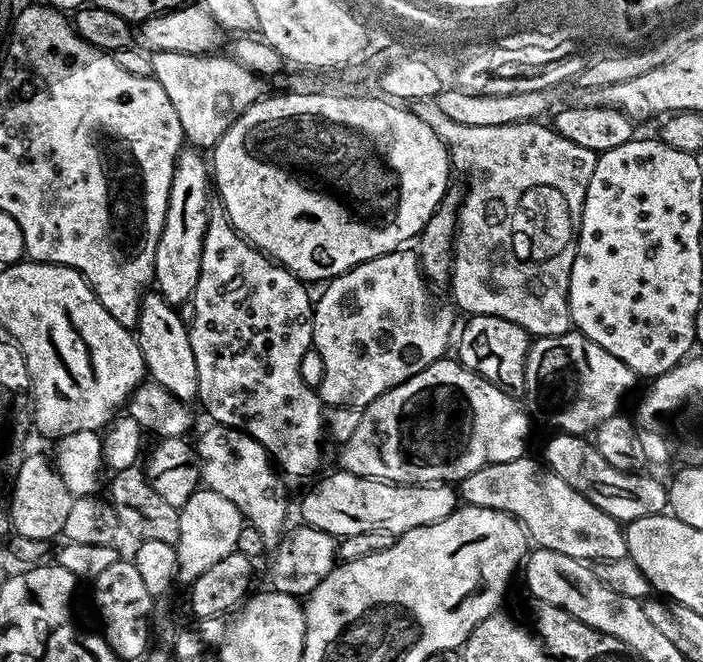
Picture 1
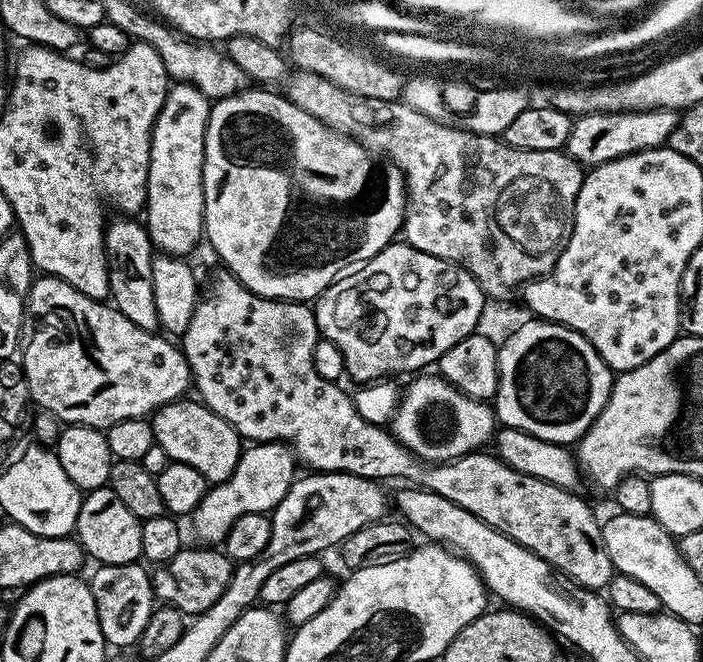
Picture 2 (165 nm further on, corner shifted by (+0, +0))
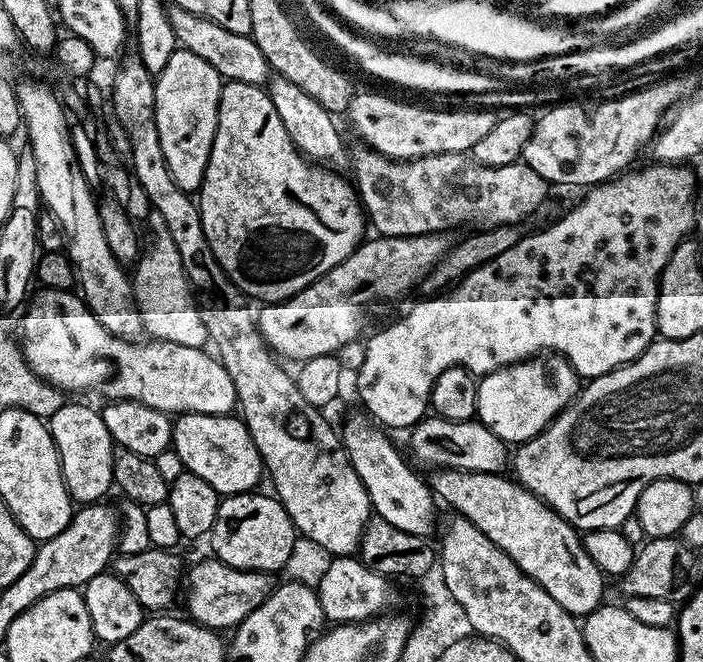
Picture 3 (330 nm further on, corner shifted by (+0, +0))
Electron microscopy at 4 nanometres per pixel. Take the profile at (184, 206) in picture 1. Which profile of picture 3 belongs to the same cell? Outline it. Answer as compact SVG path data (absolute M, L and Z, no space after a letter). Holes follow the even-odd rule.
M177 50L154 80L156 86L156 125L166 166L182 191L199 193L216 133L222 78L210 62Z

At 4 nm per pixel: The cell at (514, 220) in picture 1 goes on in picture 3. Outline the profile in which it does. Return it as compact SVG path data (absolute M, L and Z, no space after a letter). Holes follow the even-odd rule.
M367 146L352 148L350 173L360 203L369 225L376 227L381 236L421 236L431 232L451 233L451 228L464 228L473 224L473 229L500 228L504 224L523 225L527 216L532 216L544 204L550 185L523 162L510 166L482 166L471 159L469 153L438 153L418 157L416 160L388 159L382 153Z

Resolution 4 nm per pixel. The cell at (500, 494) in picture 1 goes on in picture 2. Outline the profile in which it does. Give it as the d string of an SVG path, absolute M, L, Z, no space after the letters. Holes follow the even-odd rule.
M220 270L212 280L212 289L208 293L205 291L196 305L189 328L182 335L182 351L192 371L195 395L245 441L289 444L296 460L312 472L345 472L377 482L384 482L384 479L404 480L400 482L450 498L450 502L462 506L462 510L470 510L470 514L494 530L506 534L514 542L526 546L526 550L538 554L538 558L550 562L550 566L566 574L575 584L593 590L607 589L614 569L610 554L606 554L604 549L600 533L602 524L599 519L596 521L591 506L582 497L576 496L580 494L530 478L530 474L522 474L503 464L499 456L487 456L484 450L471 452L469 456L445 464L420 460L409 448L402 446L387 427L366 422L366 418L358 414L351 395L347 391L344 393L339 383L322 378L318 370L314 370L314 346L319 339L320 327L316 324L315 311L307 303L259 296L245 288L231 272Z

